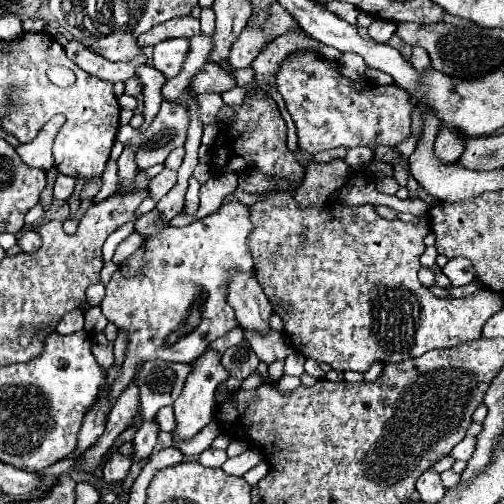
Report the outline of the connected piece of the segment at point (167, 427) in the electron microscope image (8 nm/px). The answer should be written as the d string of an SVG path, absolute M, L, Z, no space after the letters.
M172 405L162 407L158 411L158 415L156 415L156 421L158 421L158 425L160 425L162 431L168 431L170 433L174 429L174 411L172 411Z

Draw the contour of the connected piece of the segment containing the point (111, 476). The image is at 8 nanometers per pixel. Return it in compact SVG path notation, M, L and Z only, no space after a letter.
M118 449L112 451L108 455L108 459L106 459L104 469L102 469L104 471L104 481L106 483L120 483L126 477L130 465L132 465L132 459L130 457L122 455Z

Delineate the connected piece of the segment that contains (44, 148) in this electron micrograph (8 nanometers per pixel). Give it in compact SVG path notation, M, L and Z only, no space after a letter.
M56 115L43 126L34 140L17 148L16 152L26 165L45 171L54 166L52 144L64 121L64 116Z

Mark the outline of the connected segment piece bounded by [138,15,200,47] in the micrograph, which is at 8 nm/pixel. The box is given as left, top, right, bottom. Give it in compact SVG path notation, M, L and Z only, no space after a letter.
M176 17L176 19L170 19L166 23L160 23L156 27L152 27L150 31L142 33L138 37L138 47L154 47L156 43L160 41L166 41L166 39L176 39L176 37L192 37L200 33L200 21L194 19L194 17Z

